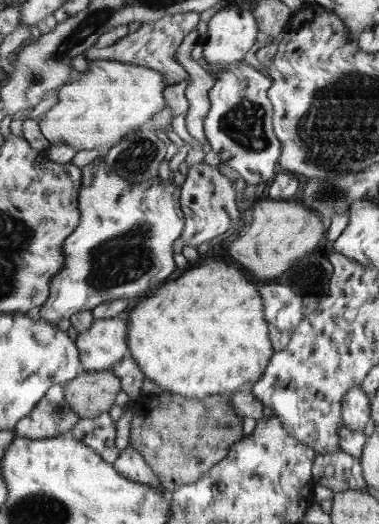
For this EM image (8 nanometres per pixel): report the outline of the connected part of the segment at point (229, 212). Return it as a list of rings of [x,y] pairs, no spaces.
[[[198,165],[189,167],[182,188],[182,210],[186,212],[186,226],[181,237],[184,245],[203,245],[241,223],[241,213],[237,207],[237,193],[231,179],[223,175],[217,167]]]

